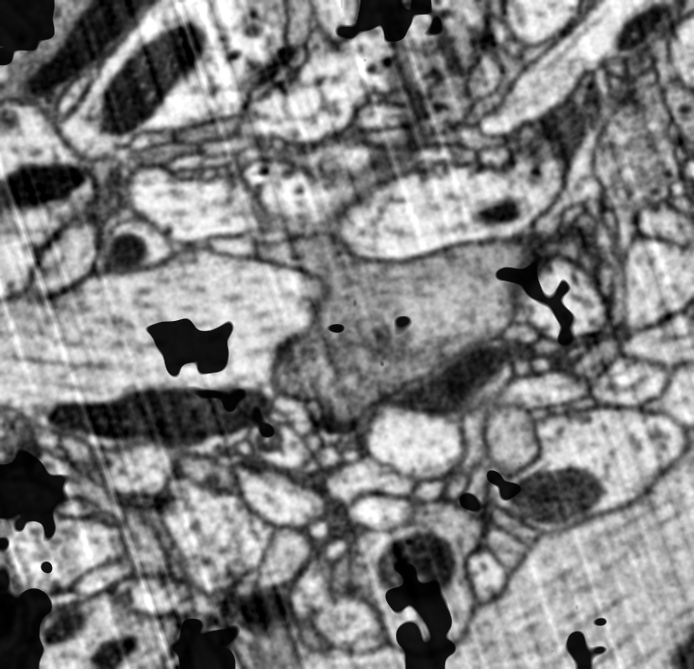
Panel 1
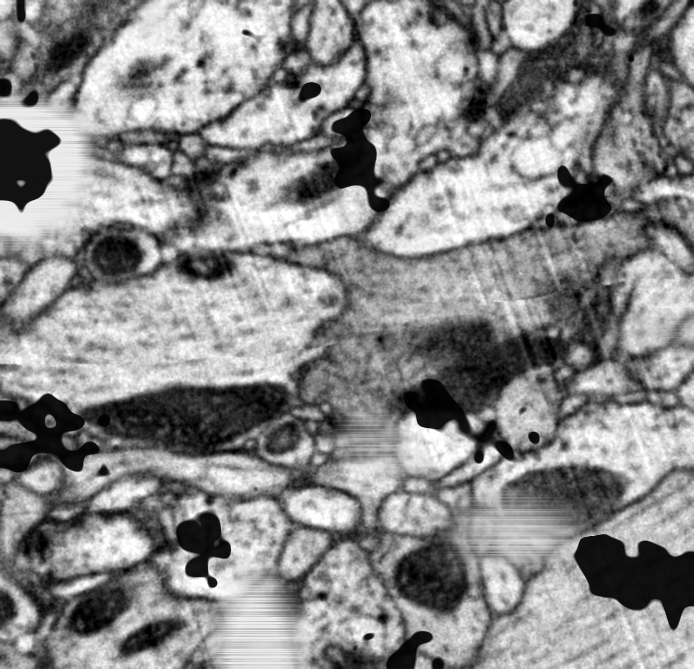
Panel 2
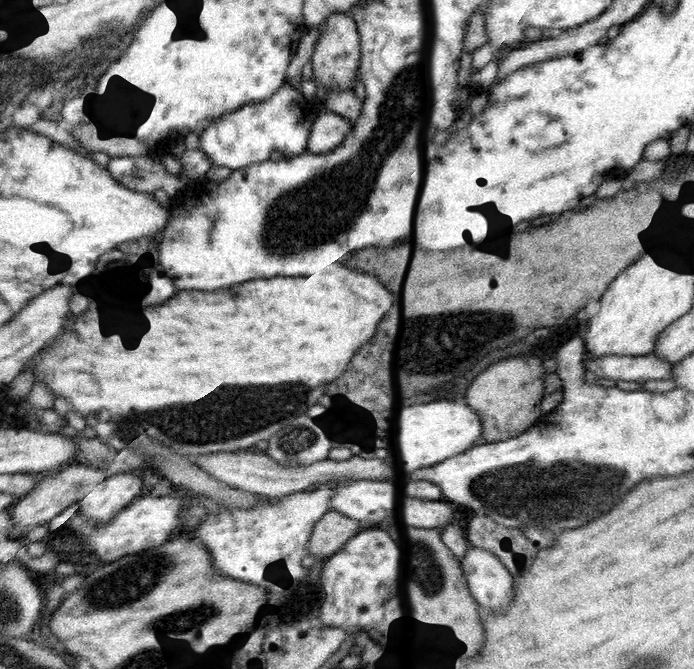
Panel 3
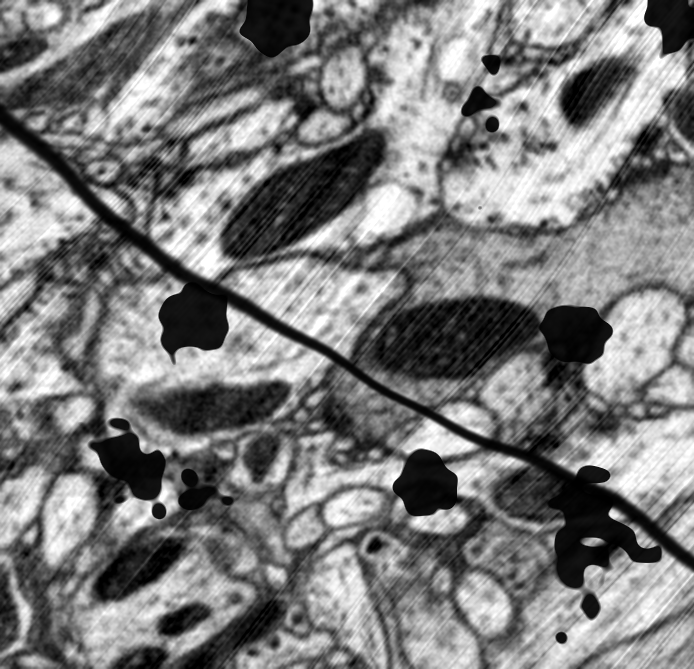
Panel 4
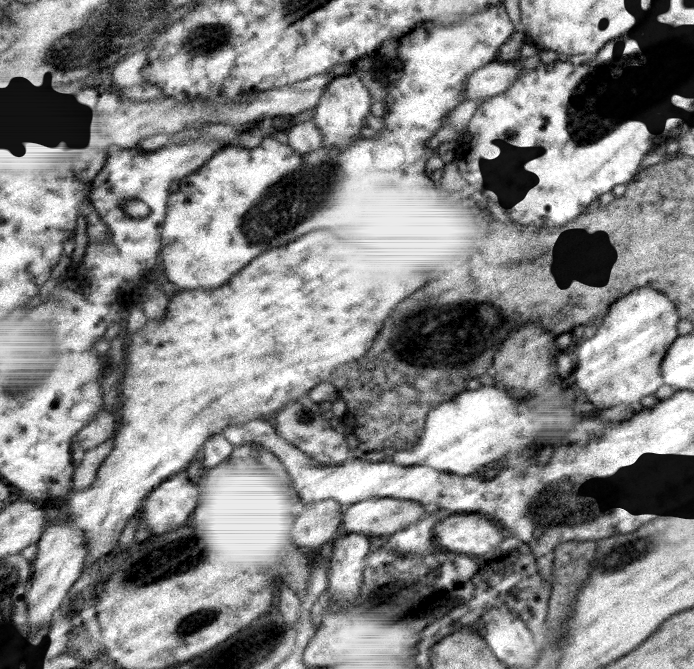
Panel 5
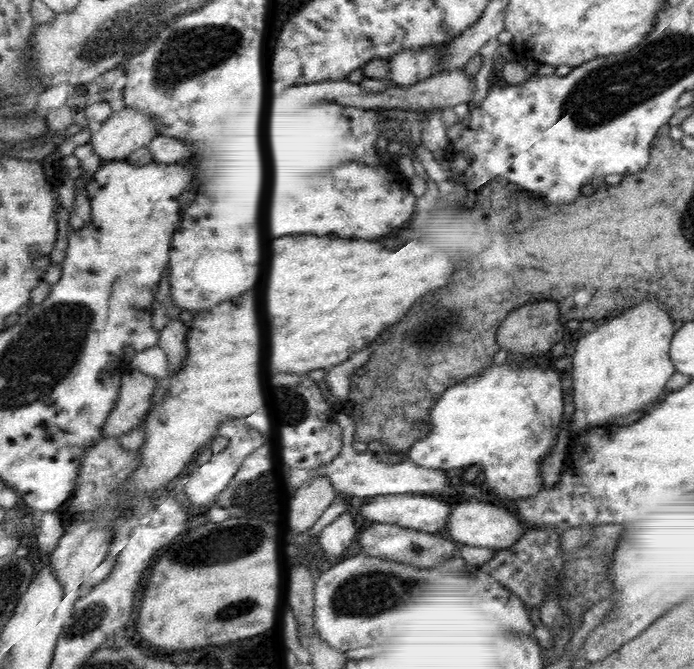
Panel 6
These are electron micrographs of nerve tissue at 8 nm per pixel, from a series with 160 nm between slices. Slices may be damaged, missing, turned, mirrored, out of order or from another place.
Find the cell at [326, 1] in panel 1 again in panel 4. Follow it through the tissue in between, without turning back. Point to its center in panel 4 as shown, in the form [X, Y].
[341, 80]

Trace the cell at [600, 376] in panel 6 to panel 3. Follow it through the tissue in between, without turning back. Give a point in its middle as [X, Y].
[659, 290]

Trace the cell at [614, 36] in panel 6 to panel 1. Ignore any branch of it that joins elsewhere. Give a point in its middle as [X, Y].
[541, 3]

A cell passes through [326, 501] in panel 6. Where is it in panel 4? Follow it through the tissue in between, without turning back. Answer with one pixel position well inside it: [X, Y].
[306, 528]

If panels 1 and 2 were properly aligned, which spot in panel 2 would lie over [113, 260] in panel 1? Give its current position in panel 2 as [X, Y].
[102, 261]

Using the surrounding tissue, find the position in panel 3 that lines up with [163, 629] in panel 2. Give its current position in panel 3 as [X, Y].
[172, 620]

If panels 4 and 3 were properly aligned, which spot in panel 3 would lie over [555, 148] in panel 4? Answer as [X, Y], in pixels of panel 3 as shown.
[570, 133]

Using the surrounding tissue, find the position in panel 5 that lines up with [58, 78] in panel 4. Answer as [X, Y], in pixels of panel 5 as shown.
[66, 42]

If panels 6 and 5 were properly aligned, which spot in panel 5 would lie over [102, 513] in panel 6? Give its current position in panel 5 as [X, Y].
[97, 506]

